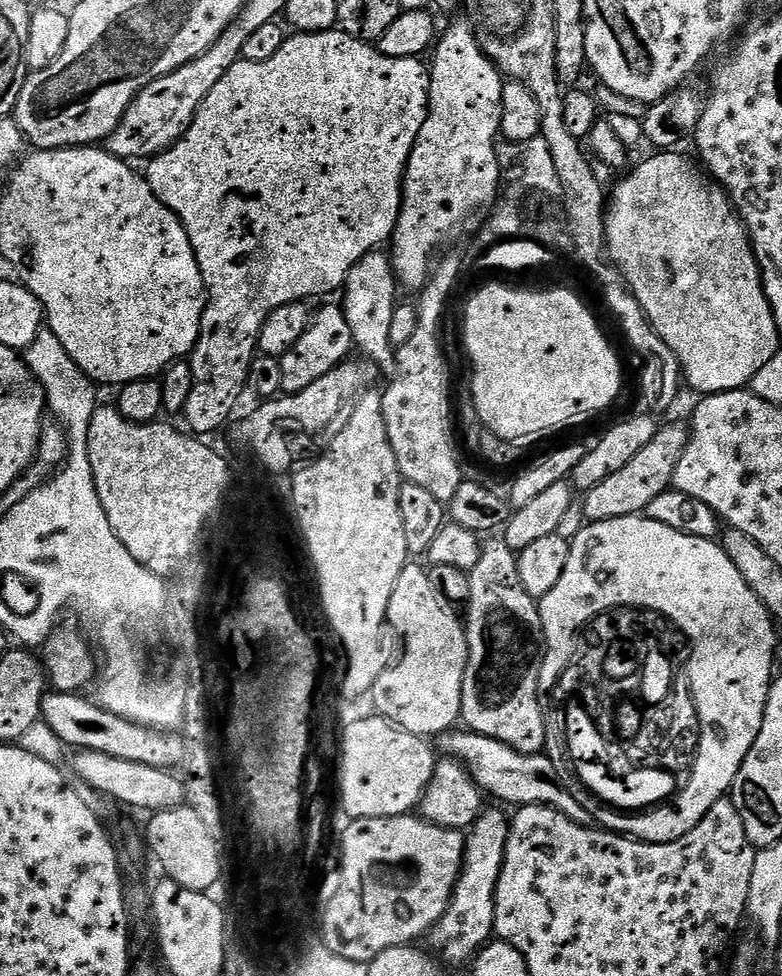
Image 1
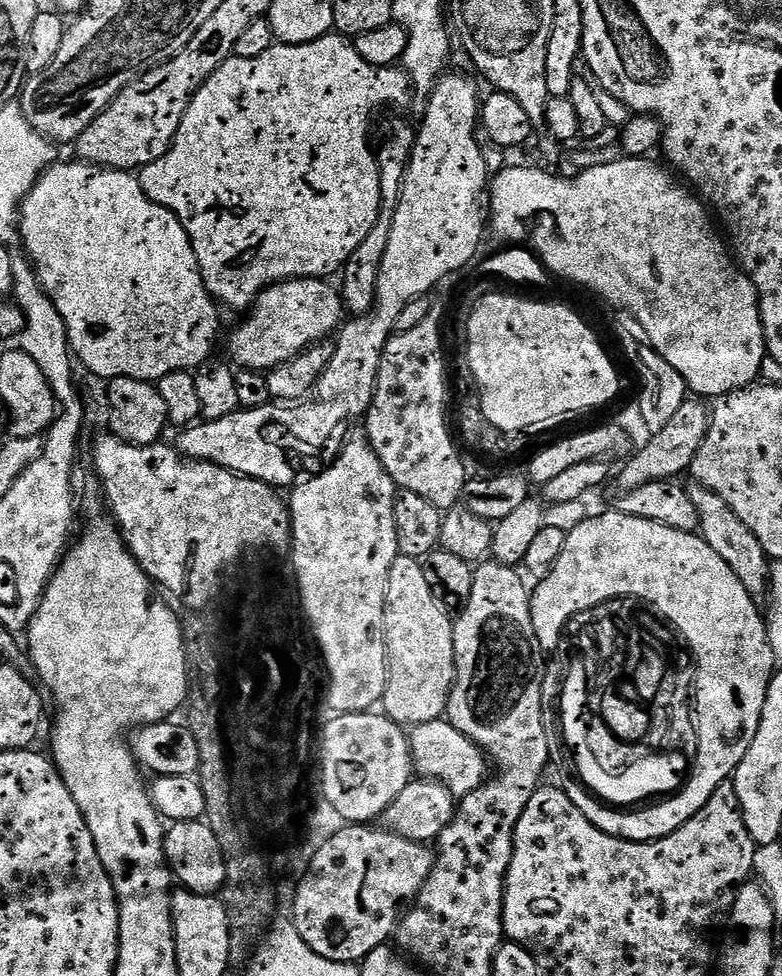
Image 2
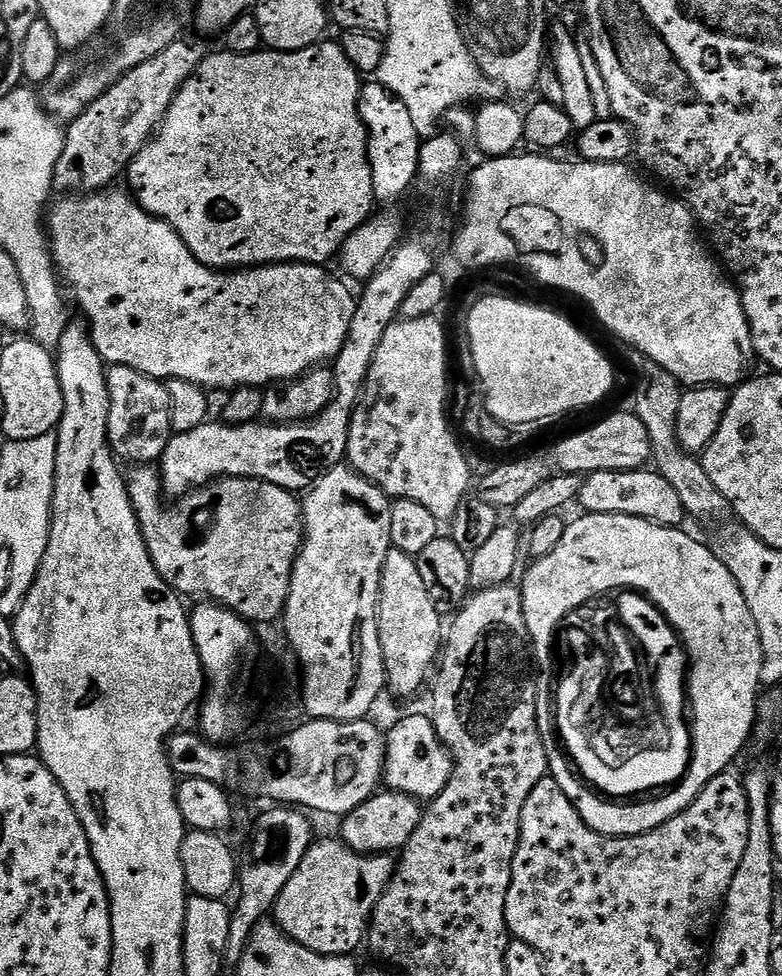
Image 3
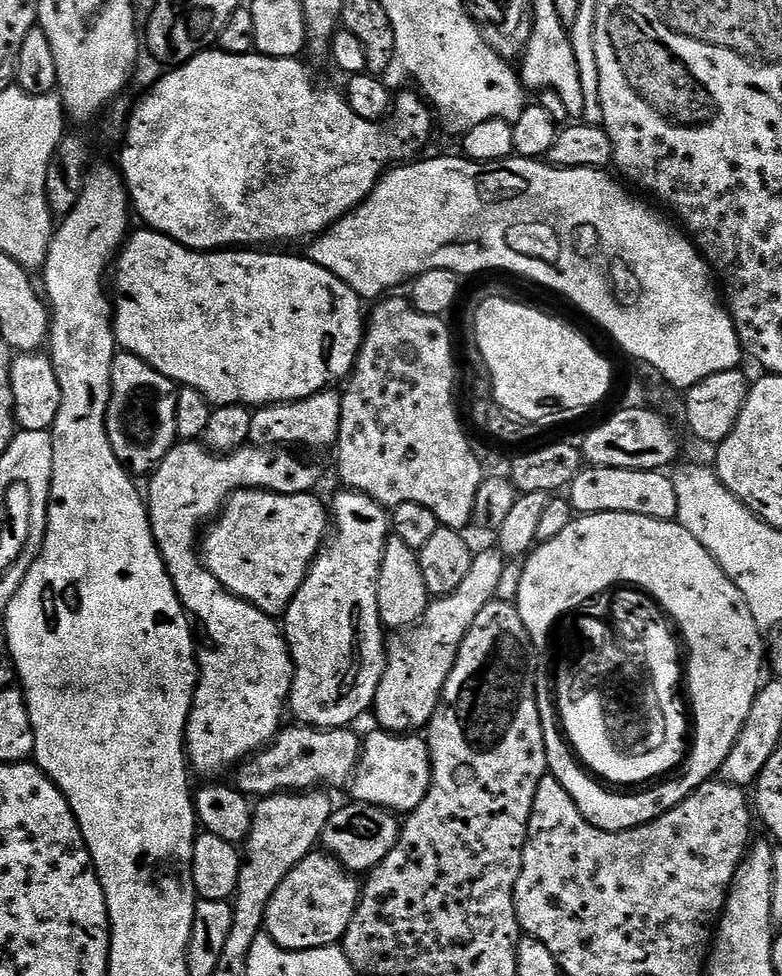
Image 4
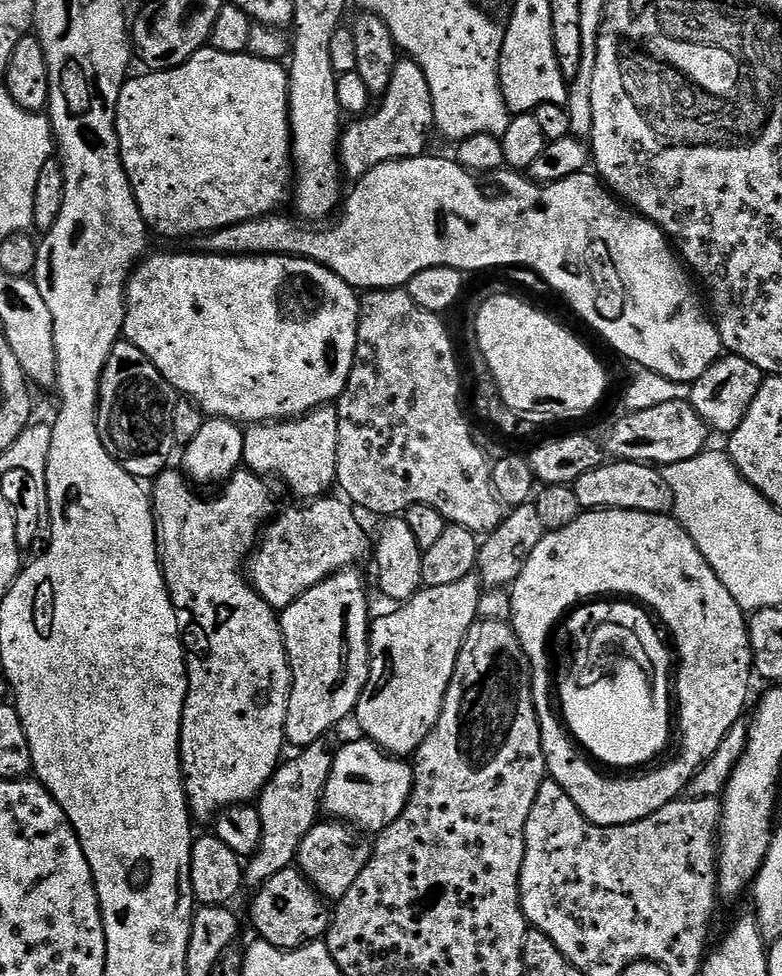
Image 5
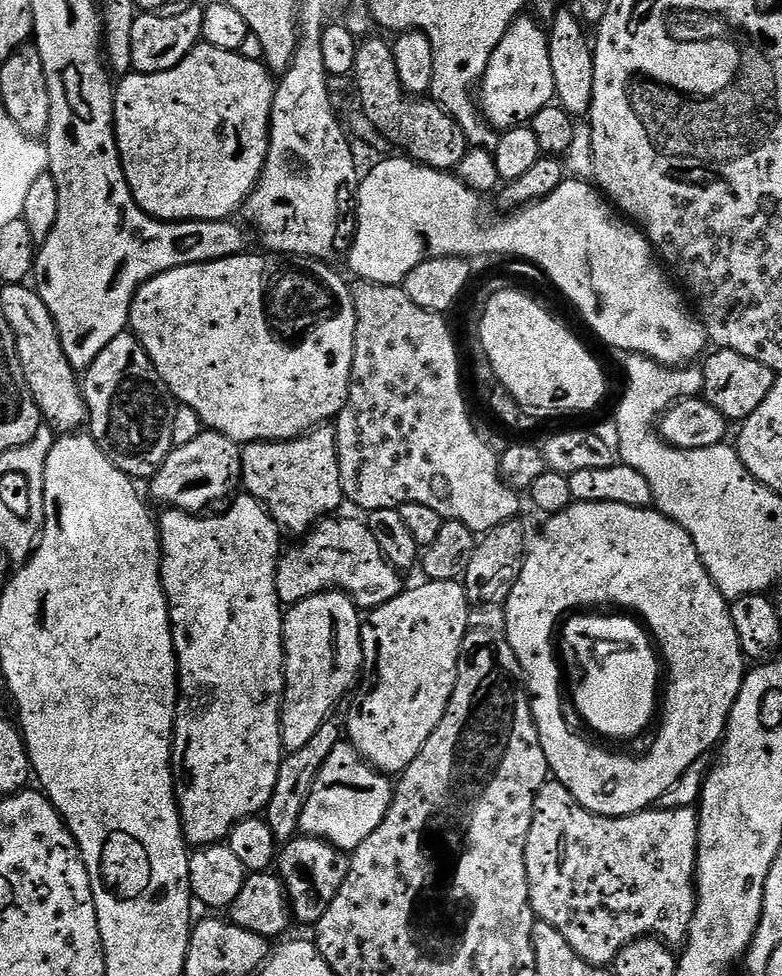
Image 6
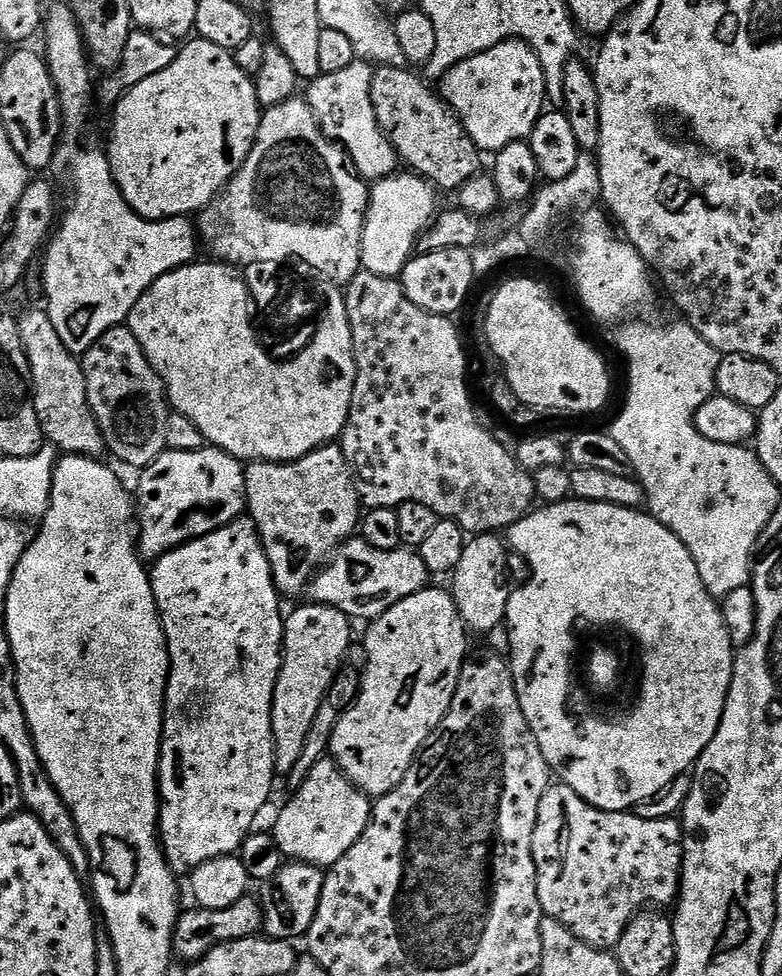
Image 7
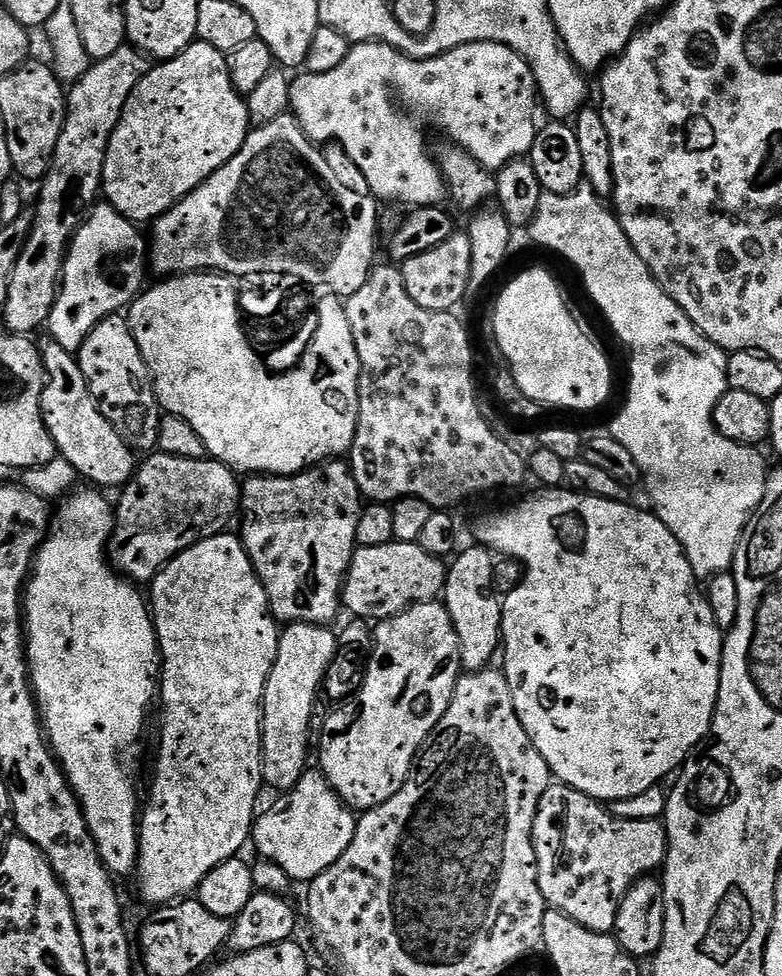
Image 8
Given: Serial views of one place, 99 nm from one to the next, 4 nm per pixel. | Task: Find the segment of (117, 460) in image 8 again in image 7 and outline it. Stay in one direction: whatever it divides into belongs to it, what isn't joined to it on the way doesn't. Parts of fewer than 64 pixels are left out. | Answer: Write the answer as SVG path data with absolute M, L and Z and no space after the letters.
M32 308L29 312L19 313L18 323L22 346L26 350L32 371L30 403L36 408L45 441L64 454L103 457L106 452L104 436L100 433L98 422L92 417L92 408L88 405L83 363L73 352L66 350L47 311L40 309L39 312Z

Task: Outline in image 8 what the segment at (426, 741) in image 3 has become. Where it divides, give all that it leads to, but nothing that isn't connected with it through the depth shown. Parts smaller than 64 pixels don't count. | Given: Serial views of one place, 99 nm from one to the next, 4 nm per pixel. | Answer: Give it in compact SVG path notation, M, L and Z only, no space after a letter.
M305 770L291 792L276 799L280 800L257 815L252 826L251 847L256 847L263 859L282 866L289 881L310 882L342 858L342 850L346 850L354 838L357 813L340 801L340 796L319 770Z

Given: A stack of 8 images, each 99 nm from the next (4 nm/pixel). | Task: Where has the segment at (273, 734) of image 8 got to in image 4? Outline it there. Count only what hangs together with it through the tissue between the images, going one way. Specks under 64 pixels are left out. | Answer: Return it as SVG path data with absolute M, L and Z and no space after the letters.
M340 490L340 493L330 500L330 535L327 537L323 548L316 554L312 567L308 569L308 577L302 582L302 586L296 591L296 597L290 602L288 611L282 617L282 635L288 641L288 651L292 654L292 665L296 667L294 682L292 683L292 695L290 697L290 712L296 715L295 723L310 728L346 728L355 725L355 720L364 711L371 709L376 703L376 691L378 682L384 673L384 662L386 659L386 629L380 623L378 614L378 590L376 579L382 566L382 554L384 553L384 541L390 535L389 513L378 503L371 500L369 496L361 492L351 490Z

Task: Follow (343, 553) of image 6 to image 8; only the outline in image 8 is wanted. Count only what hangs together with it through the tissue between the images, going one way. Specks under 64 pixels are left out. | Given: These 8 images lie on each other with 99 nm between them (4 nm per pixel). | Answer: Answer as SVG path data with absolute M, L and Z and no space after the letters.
M393 542L386 546L357 547L348 567L348 575L344 577L342 604L347 611L348 608L352 611L353 617L365 622L389 620L390 617L398 615L399 612L404 612L412 604L424 604L427 600L436 600L443 593L445 575L445 561L439 556L426 554L426 550L422 550L419 543Z

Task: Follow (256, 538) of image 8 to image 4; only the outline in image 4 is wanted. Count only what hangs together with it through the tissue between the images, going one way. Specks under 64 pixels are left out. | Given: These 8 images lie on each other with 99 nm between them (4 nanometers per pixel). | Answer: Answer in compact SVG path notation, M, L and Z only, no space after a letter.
M335 387L322 390L305 400L289 404L268 404L257 408L250 418L247 443L252 446L296 446L305 444L308 448L331 449L340 433L342 406L341 393Z

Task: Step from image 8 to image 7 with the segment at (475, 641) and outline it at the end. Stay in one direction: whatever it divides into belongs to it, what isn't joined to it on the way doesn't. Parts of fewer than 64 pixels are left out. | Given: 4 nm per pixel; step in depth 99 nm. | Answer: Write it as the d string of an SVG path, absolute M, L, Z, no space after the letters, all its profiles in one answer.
M476 534L471 537L468 541L468 545L466 546L466 550L462 552L462 562L458 562L458 566L456 567L456 571L451 573L450 581L452 580L452 584L450 583L450 591L452 597L454 598L454 602L458 606L458 614L464 620L465 629L469 633L475 634L475 632L492 632L496 627L503 625L505 623L506 617L508 615L508 597L510 595L510 587L508 588L508 552L510 556L510 548L507 543L499 535L496 534Z

